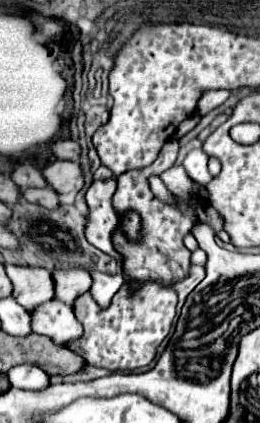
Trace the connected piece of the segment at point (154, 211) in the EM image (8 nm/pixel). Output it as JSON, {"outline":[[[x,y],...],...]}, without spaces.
{"outline":[[[170,138],[164,144],[164,148],[154,164],[150,164],[148,168],[140,168],[140,170],[128,170],[126,174],[118,176],[118,190],[112,198],[114,210],[118,214],[136,212],[142,222],[140,236],[136,240],[128,238],[122,228],[116,228],[112,234],[114,248],[122,256],[122,270],[124,270],[126,284],[130,286],[130,290],[138,290],[138,286],[142,286],[146,282],[156,282],[160,286],[172,286],[174,282],[184,280],[190,272],[192,252],[184,246],[182,240],[196,224],[196,220],[198,220],[196,212],[192,208],[170,208],[170,206],[162,204],[152,194],[150,184],[148,184],[150,176],[158,176],[158,174],[166,172],[168,168],[172,168],[176,158],[178,158],[178,138]]]}

